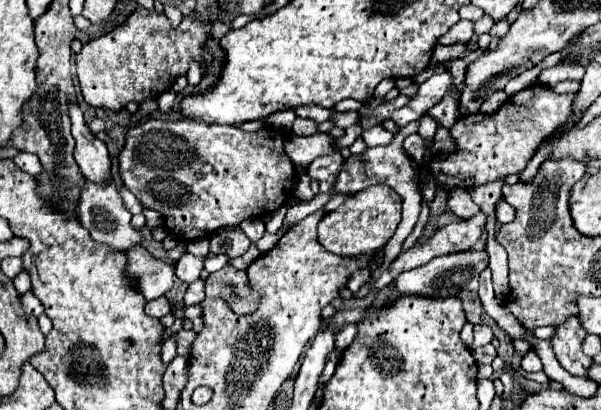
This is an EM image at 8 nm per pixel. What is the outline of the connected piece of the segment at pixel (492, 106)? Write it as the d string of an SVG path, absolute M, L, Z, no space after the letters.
M503 90L493 92L493 94L491 94L483 104L481 104L479 112L483 112L483 114L493 114L495 110L499 110L499 106L501 106L505 100L507 100L507 94L505 94Z

